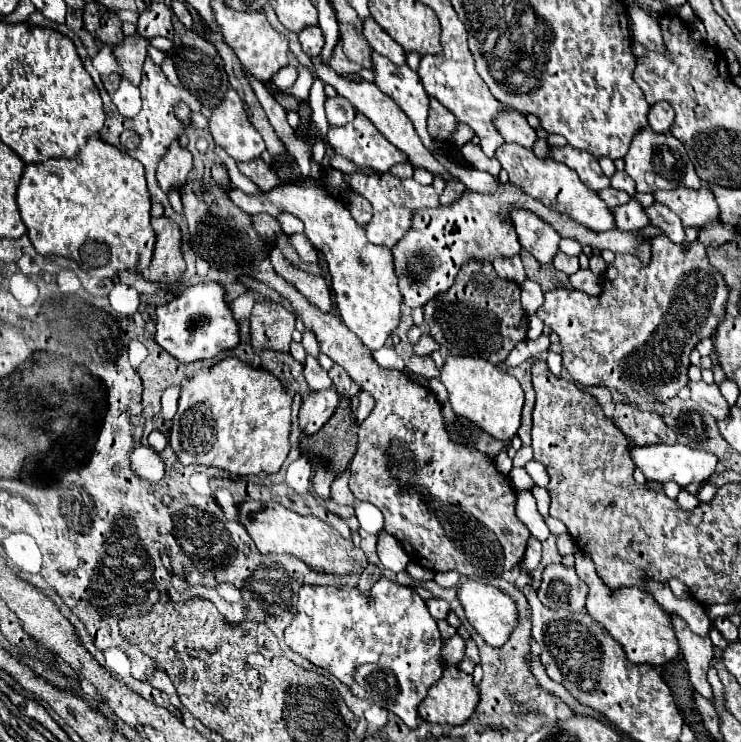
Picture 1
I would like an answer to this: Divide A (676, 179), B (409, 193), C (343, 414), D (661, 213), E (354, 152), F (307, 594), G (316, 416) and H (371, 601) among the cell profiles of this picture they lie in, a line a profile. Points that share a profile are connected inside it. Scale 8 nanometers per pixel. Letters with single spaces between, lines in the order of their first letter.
A
B
C
D
E
F H
G

